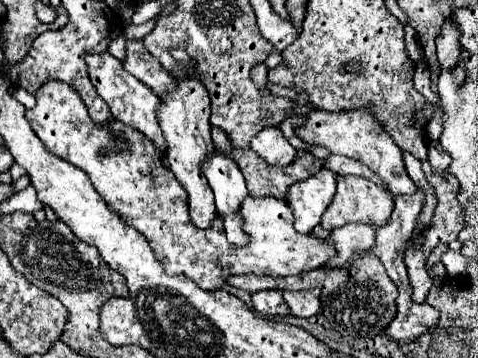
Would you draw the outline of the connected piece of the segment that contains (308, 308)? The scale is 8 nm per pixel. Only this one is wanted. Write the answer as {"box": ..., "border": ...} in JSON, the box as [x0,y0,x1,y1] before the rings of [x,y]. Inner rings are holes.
{"box":[284,289,320,317],"border":[[[320,289],[284,291],[284,301],[294,317],[312,317],[320,313]]]}

